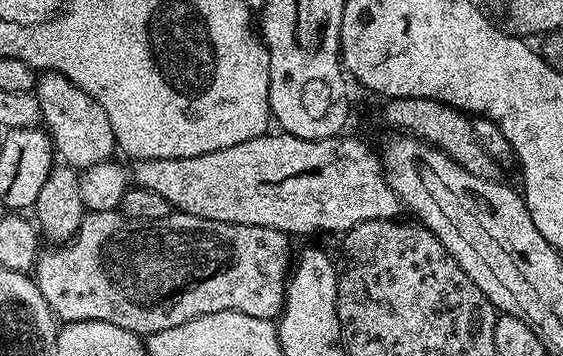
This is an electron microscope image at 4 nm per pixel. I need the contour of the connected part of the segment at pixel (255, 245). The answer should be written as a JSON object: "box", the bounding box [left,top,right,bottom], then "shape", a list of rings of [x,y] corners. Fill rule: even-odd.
{"box":[34,210,294,335],"shape":[[[117,210],[85,212],[82,223],[72,240],[67,243],[57,244],[55,247],[41,248],[36,254],[34,266],[34,280],[38,291],[42,291],[42,299],[50,307],[53,317],[57,322],[69,321],[101,321],[114,323],[114,327],[122,327],[131,333],[151,335],[158,331],[166,331],[170,327],[178,327],[187,321],[198,319],[202,315],[215,313],[241,313],[254,315],[254,319],[272,321],[279,318],[284,310],[284,288],[288,285],[288,274],[294,264],[294,249],[288,246],[289,234],[278,231],[274,227],[258,227],[257,225],[239,225],[238,223],[222,223],[210,219],[198,219],[198,215],[190,215],[174,211],[166,219],[145,221],[137,223],[125,217]]]}

